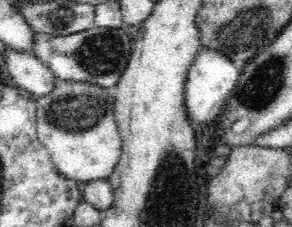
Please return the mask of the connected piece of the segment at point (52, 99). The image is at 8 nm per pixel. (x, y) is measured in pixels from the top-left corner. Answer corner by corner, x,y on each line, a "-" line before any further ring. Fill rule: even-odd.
57,79
57,84
51,93
42,97
35,97
34,101
36,102
36,131
38,132
39,142
42,142
43,146
45,146
49,151
51,160
55,165
55,169
64,178
71,181
77,181
80,185
83,185
87,184
89,181
95,181
99,178
108,178
113,174
113,172
115,172
114,166
118,163
122,151
122,138
116,125
116,118
114,117
115,95
109,95
109,91
99,85
93,85
88,82
61,81

